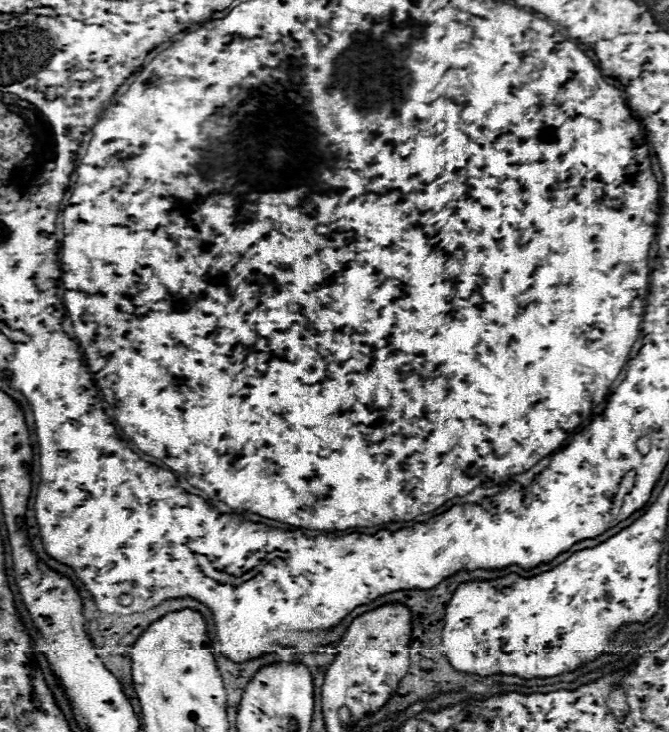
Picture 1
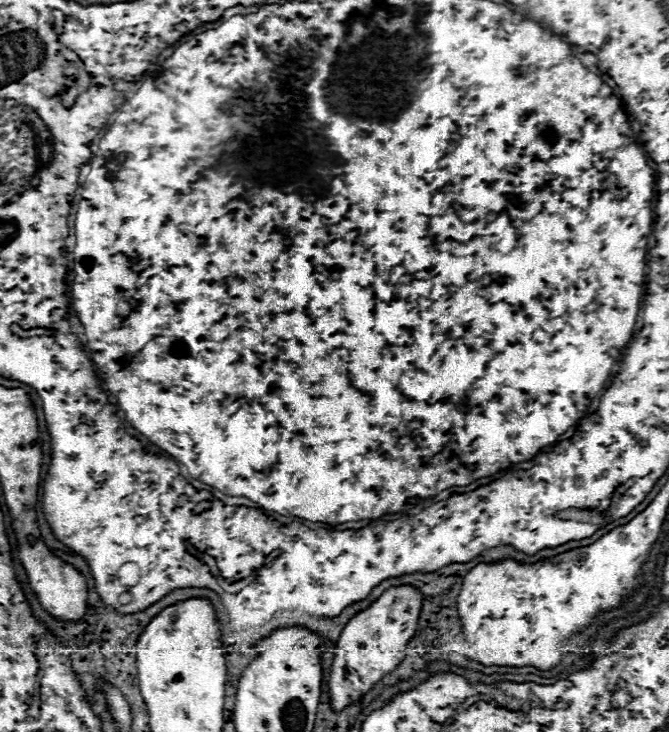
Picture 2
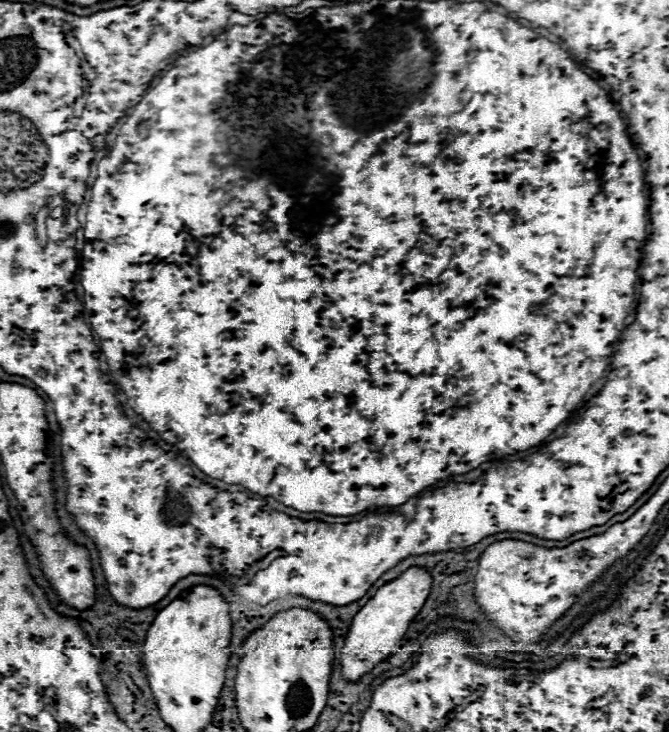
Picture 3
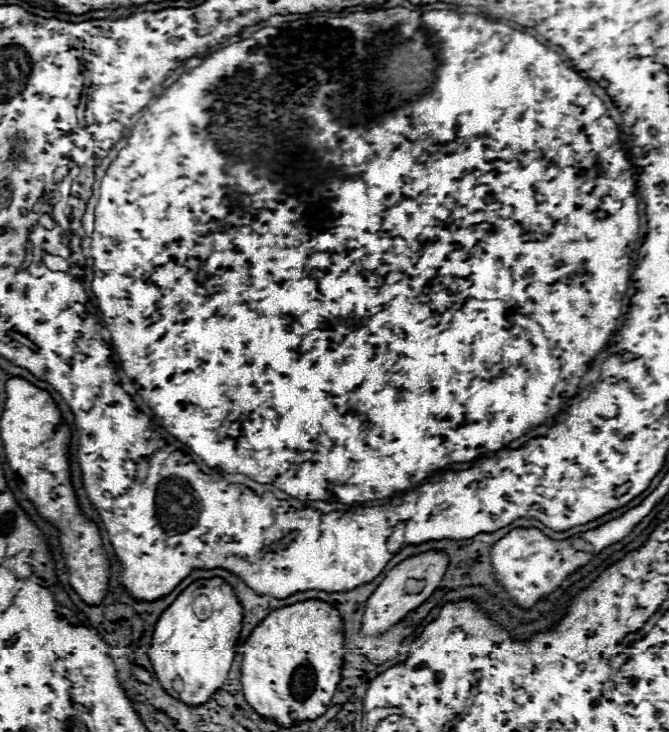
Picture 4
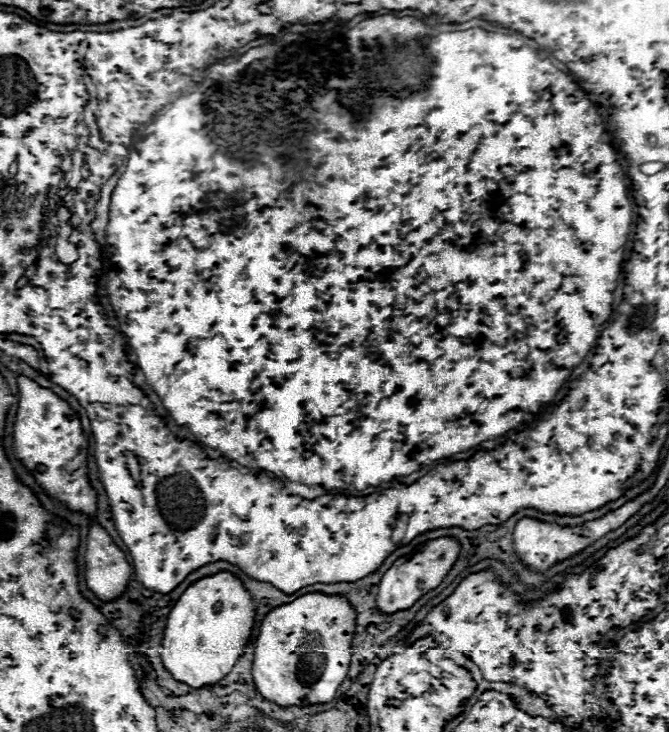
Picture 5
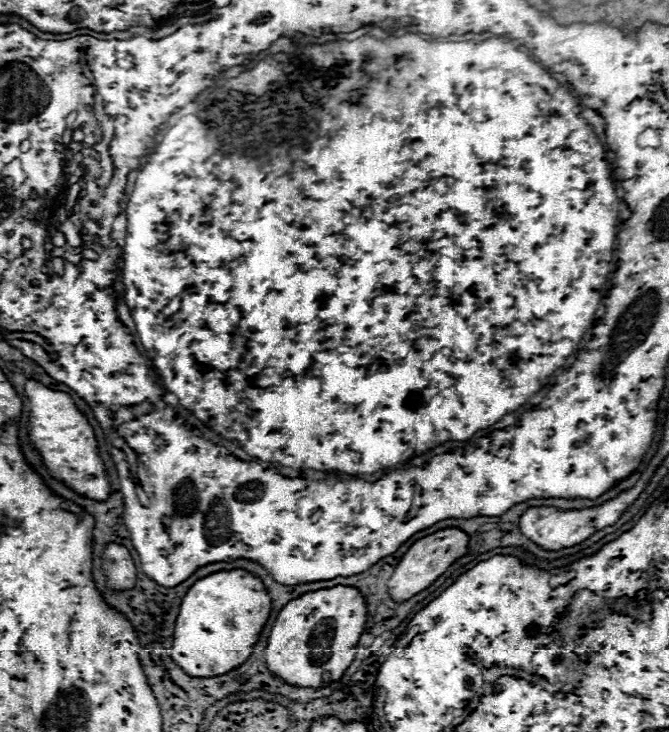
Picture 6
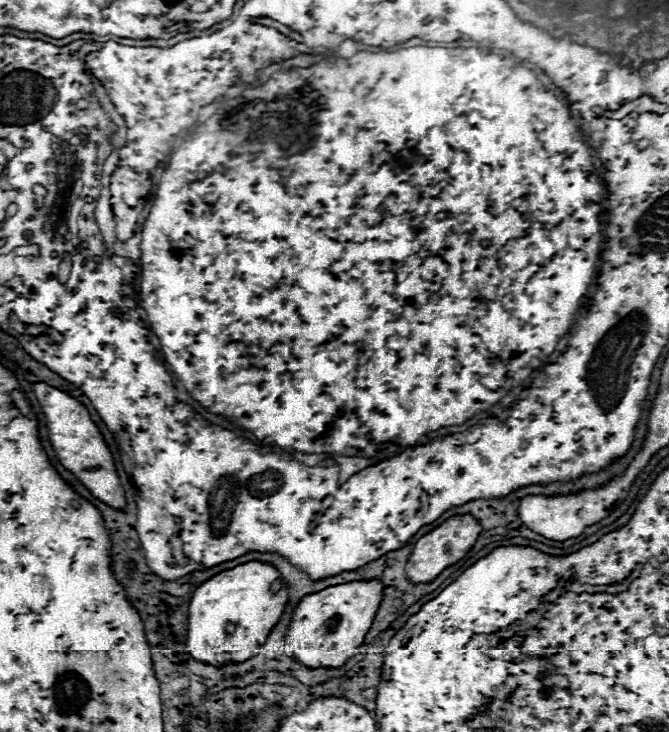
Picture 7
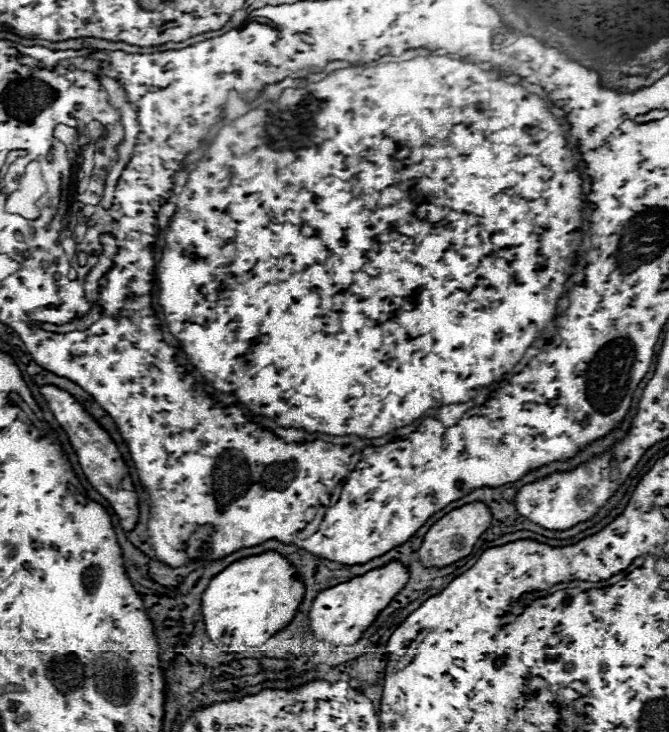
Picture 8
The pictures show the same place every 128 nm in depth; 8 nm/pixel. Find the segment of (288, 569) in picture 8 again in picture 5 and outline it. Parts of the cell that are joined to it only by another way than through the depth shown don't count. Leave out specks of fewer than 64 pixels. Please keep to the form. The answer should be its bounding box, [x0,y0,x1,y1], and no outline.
[160,572,254,688]

